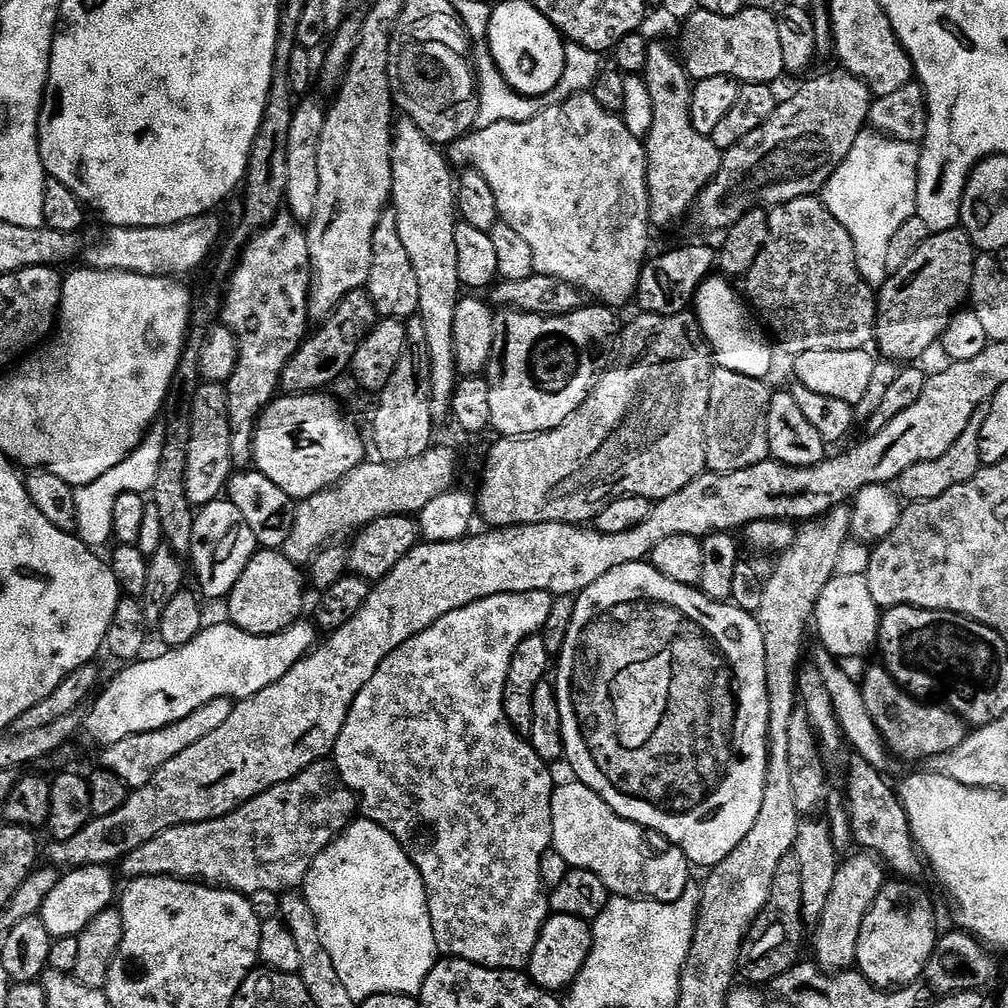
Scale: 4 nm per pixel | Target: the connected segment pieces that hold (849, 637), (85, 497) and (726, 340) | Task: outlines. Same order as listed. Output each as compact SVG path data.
M837 574L832 577L826 590L822 590L816 603L814 632L816 628L821 642L824 643L823 651L833 658L844 661L851 656L864 656L877 643L881 615L882 610L874 602L870 586L863 575Z
M153 426L148 429L144 441L130 453L114 470L106 470L102 478L94 478L94 482L81 484L76 488L75 504L78 506L75 535L87 548L100 550L107 540L113 539L114 504L122 494L151 493L154 482L158 482L158 470L162 466L162 450L164 449L163 427Z
M719 274L709 276L696 291L694 315L700 321L700 331L704 333L704 338L714 353L715 363L723 371L764 380L772 372L772 348L752 329L752 324L748 321L749 309L741 293L737 289L736 292L732 289L731 282L723 280Z

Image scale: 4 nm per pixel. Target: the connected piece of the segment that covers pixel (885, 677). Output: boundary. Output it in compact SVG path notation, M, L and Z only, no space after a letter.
M876 662L865 674L860 684L860 693L866 702L866 710L870 710L870 718L874 718L874 726L878 726L880 736L893 757L930 762L934 757L954 750L954 746L962 746L970 731L969 725L943 703L925 702L907 692L888 673L883 663Z

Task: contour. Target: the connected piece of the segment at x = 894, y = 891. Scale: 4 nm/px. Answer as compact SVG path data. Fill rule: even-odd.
M885 883L878 898L874 898L874 906L870 906L858 938L855 967L874 988L883 990L896 990L919 981L938 941L936 908L931 898L915 888L915 883L896 883L900 884Z

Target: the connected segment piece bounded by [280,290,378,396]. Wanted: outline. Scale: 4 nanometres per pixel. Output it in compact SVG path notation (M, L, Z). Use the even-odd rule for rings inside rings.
M367 291L351 292L344 296L344 301L321 323L324 325L317 332L315 329L290 358L290 362L286 362L286 370L280 379L281 389L294 396L311 396L317 390L327 389L324 388L327 384L334 383L343 372L351 369L358 346L377 323L378 313Z

